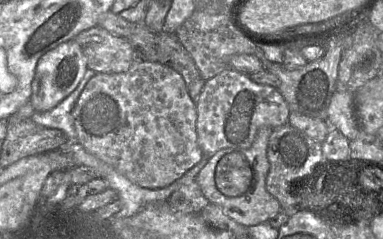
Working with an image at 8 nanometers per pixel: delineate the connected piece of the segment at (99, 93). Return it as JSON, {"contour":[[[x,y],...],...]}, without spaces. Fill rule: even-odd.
{"contour":[[[137,60],[126,72],[121,73],[95,73],[88,81],[72,109],[74,128],[77,141],[90,154],[113,167],[133,183],[151,189],[163,188],[181,178],[189,169],[194,167],[203,158],[203,152],[198,145],[197,136],[197,110],[196,102],[192,100],[182,76],[174,69],[162,65],[157,61]]]}

